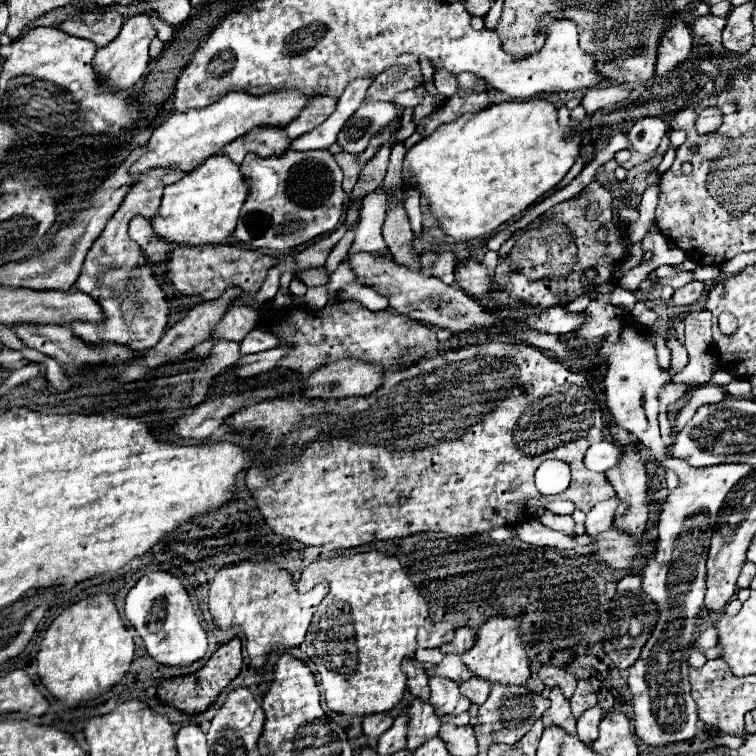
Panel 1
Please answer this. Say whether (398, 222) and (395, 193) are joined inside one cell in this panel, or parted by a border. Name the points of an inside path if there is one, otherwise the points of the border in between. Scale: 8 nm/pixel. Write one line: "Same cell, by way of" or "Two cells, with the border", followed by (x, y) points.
Same cell, by way of (394, 208)

